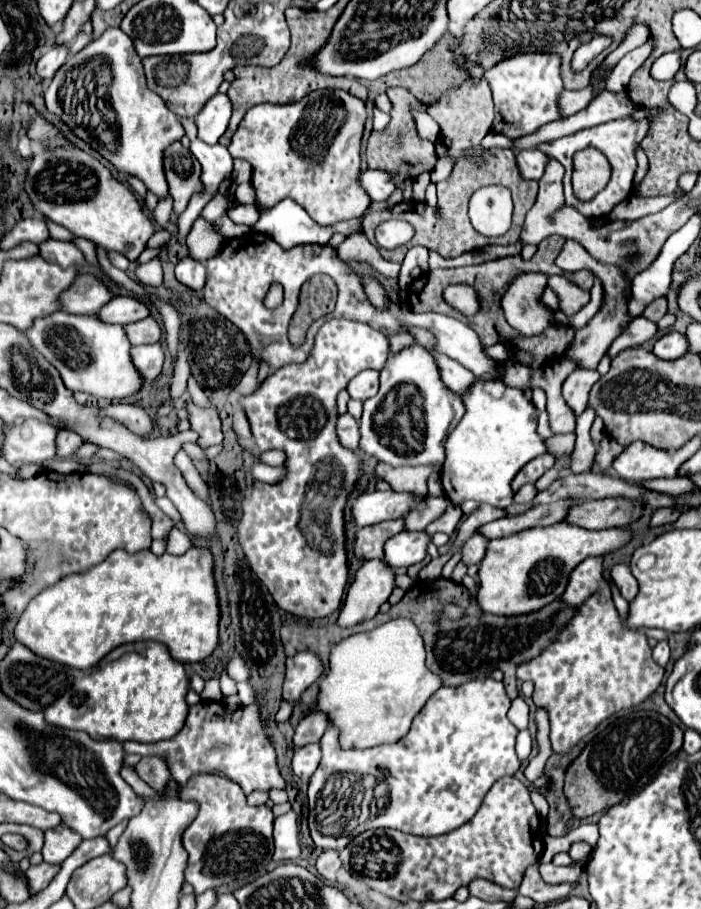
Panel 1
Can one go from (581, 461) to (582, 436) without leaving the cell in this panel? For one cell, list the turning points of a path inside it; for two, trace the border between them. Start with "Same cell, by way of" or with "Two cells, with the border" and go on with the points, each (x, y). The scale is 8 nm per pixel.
Same cell, by way of (580, 449)

